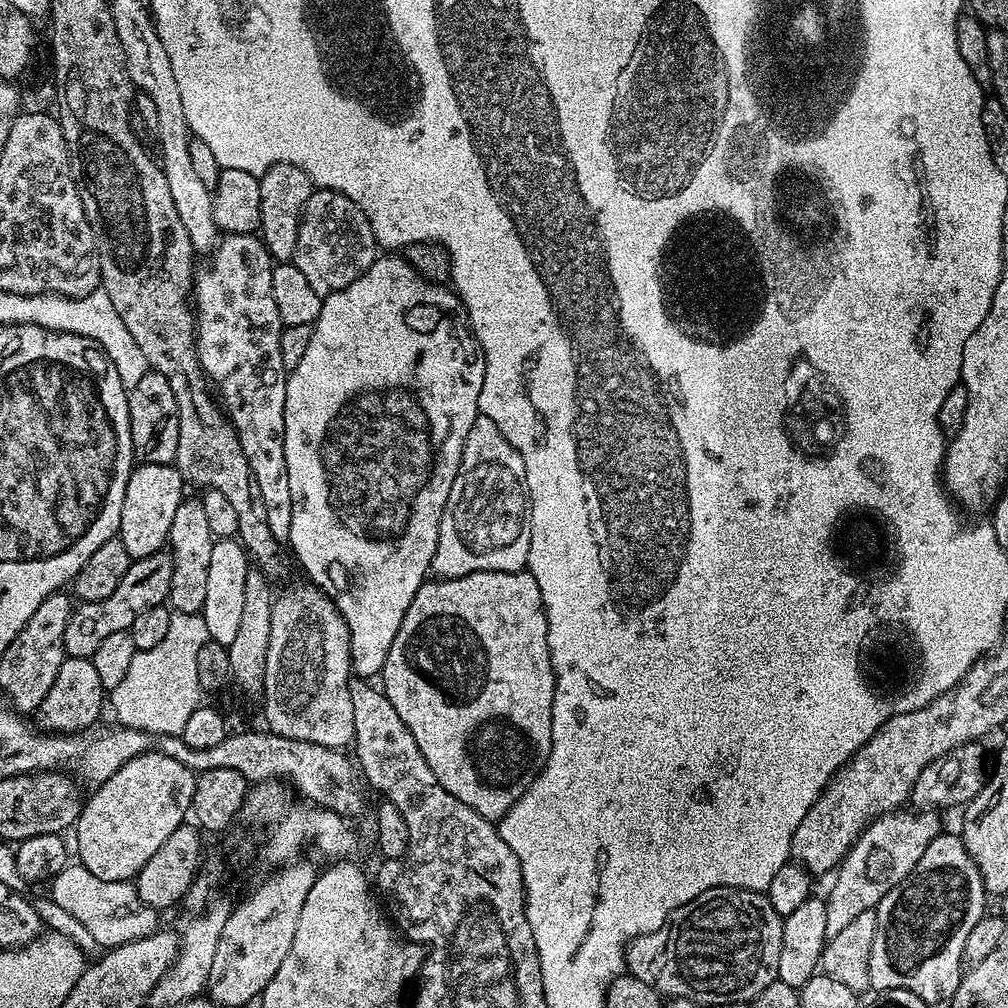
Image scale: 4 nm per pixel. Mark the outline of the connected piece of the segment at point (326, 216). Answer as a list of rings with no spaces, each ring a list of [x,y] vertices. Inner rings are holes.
[[[316,188],[302,210],[294,262],[321,298],[334,294],[359,278],[378,258],[376,236],[366,214],[346,194]]]

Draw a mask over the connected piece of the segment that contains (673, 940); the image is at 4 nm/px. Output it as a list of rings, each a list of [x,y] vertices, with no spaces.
[[[711,888],[702,894],[689,898],[681,908],[676,908],[672,915],[668,917],[667,922],[654,932],[648,932],[646,935],[634,939],[625,949],[625,965],[629,975],[638,978],[639,981],[655,988],[661,997],[671,998],[681,996],[690,998],[697,1006],[704,1004],[744,1004],[747,1005],[755,996],[762,994],[770,982],[778,979],[778,954],[782,954],[782,926],[784,917],[780,916],[777,910],[764,892],[751,892],[745,888]]]

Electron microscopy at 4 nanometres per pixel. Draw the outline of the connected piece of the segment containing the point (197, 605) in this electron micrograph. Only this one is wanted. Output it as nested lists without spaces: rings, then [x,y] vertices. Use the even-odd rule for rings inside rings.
[[[199,499],[181,500],[178,510],[174,510],[174,522],[170,522],[168,535],[174,574],[170,574],[167,603],[175,611],[199,613],[203,609],[206,602],[206,578],[210,578],[213,543],[214,537],[206,523],[206,512],[202,510]]]

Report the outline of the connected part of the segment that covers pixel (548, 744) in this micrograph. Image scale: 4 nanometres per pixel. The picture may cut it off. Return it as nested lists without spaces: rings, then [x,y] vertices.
[[[475,572],[459,576],[453,580],[432,578],[421,586],[418,594],[414,594],[414,602],[406,610],[406,618],[402,618],[402,626],[398,626],[398,634],[388,651],[386,666],[382,673],[382,691],[384,697],[398,710],[398,718],[406,722],[410,734],[414,734],[414,742],[418,742],[418,750],[422,750],[422,758],[434,770],[434,778],[442,782],[458,802],[466,802],[470,810],[482,814],[482,818],[498,822],[520,800],[520,795],[535,782],[550,758],[552,749],[552,707],[554,706],[554,690],[556,675],[552,669],[550,646],[548,645],[548,619],[544,613],[542,590],[538,590],[538,582],[534,582],[532,573],[522,572]]]

